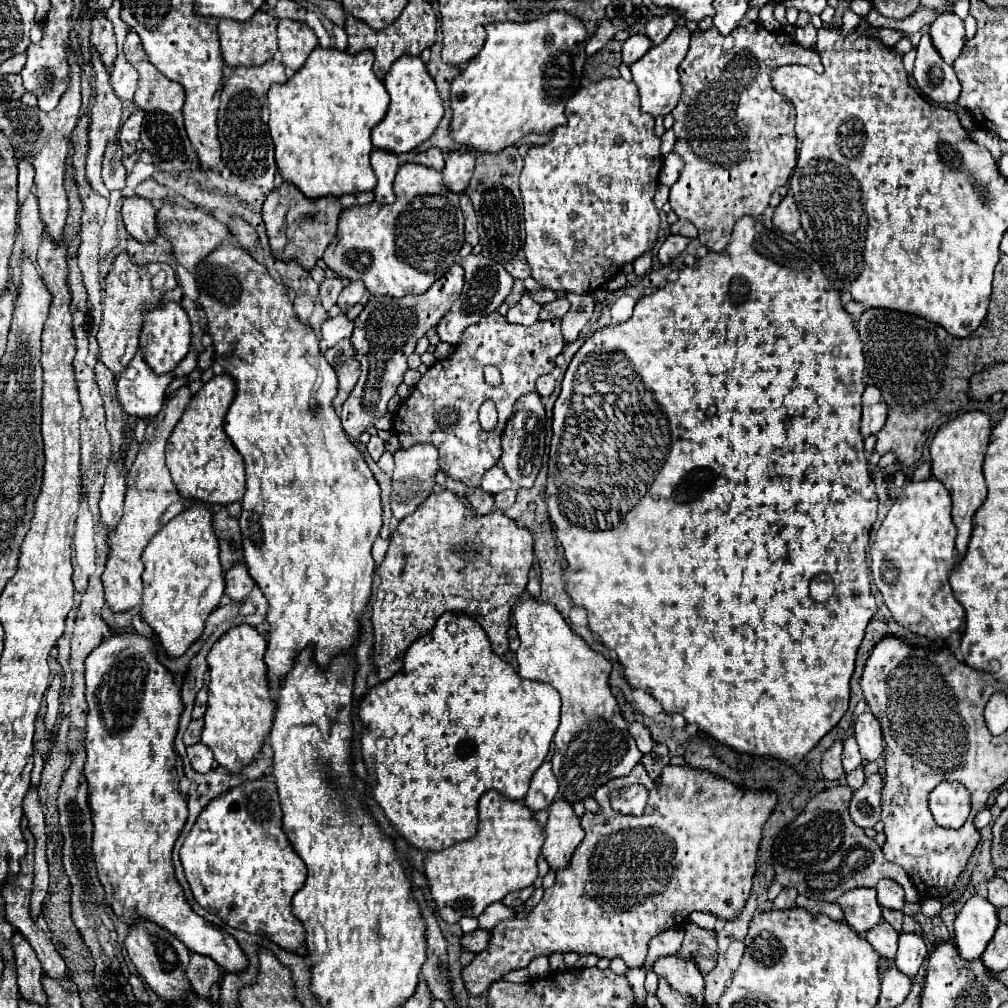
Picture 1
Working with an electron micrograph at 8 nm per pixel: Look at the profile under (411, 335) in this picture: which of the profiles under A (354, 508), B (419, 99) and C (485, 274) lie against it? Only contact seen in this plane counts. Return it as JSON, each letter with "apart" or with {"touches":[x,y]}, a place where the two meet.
{"A":{"touches":[343,428]},"B":"apart","C":{"touches":[458,297]}}

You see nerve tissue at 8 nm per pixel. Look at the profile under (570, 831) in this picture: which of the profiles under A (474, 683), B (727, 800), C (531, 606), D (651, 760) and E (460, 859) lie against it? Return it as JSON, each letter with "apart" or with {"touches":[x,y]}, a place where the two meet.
{"A":"apart","B":{"touches":[576,847]},"C":{"touches":[565,800]},"D":"apart","E":{"touches":[543,839]}}

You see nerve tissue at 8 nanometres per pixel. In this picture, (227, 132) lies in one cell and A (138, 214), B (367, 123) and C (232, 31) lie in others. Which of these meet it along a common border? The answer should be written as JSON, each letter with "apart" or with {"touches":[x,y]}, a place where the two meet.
{"A":"apart","B":{"touches":[268,121]},"C":{"touches":[256,65]}}

